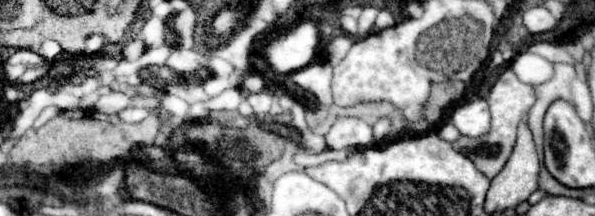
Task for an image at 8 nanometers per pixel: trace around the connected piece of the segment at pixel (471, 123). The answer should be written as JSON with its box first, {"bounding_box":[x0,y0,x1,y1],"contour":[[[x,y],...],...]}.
{"bounding_box":[450,96,490,138],"contour":[[[474,96],[470,102],[456,106],[450,114],[450,122],[460,130],[460,134],[476,138],[490,132],[490,110],[488,102]]]}

